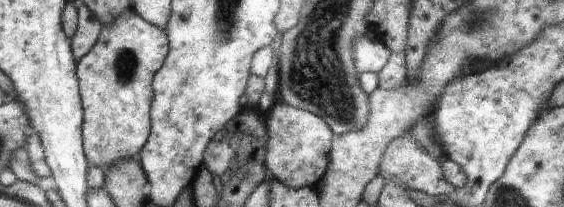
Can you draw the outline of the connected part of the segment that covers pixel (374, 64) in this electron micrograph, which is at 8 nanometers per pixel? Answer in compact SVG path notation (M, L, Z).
M355 39L355 45L353 45L353 59L355 59L355 67L359 74L363 72L371 71L373 73L379 73L387 61L389 61L391 53L384 42L377 39Z

